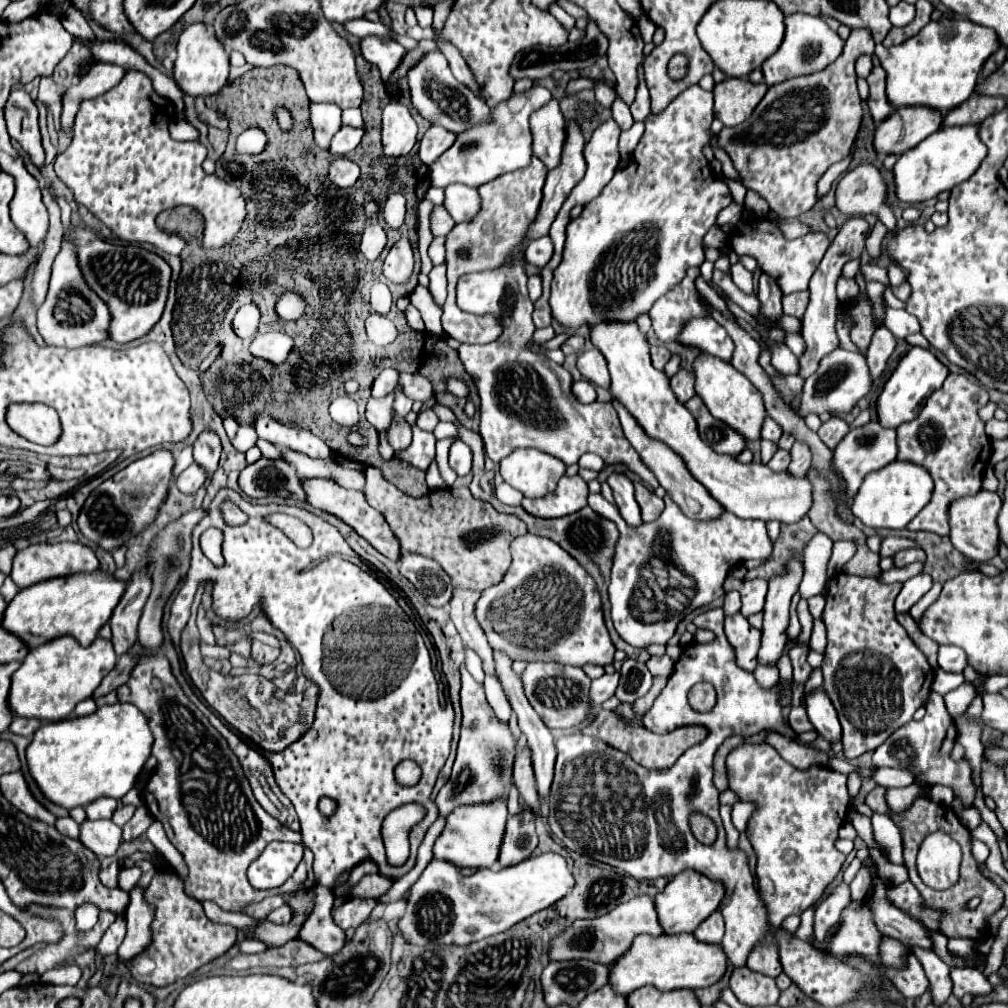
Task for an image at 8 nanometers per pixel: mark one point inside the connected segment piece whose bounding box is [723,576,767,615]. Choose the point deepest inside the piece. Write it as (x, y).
(753, 591)

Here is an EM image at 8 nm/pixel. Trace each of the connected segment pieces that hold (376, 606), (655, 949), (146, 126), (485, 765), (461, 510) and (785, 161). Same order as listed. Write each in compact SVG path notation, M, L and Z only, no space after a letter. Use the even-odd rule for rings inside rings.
M221 489L209 507L209 515L203 521L199 521L197 527L193 529L191 567L189 567L185 585L179 589L179 593L173 599L171 615L167 621L169 637L175 649L179 649L179 637L189 621L189 607L193 603L193 595L203 581L213 583L213 611L223 621L241 621L255 609L255 605L261 603L261 611L267 615L271 625L277 627L285 635L285 639L299 651L303 659L303 675L311 679L315 685L319 685L319 701L317 701L313 725L295 743L287 745L283 751L267 751L267 757L273 765L275 779L281 791L295 805L295 811L301 821L303 843L315 853L313 871L319 885L323 887L333 887L339 873L355 867L359 861L367 857L371 857L377 863L379 873L389 877L403 877L413 867L417 847L421 845L425 831L437 819L435 805L431 801L431 791L441 767L449 757L451 735L453 735L453 723L451 723L453 715L447 715L447 711L439 702L437 681L435 681L430 654L419 631L415 629L413 621L405 615L405 611L399 607L395 597L377 579L373 579L369 573L365 573L351 561L343 559L351 555L357 555L357 553L349 547L349 543L339 533L339 529L327 523L323 517L293 505L275 505L275 503L253 505L245 501L237 491ZM223 501L233 501L241 511L249 515L249 521L237 527L227 525L219 509ZM273 511L299 517L303 523L307 523L313 531L313 539L315 539L313 545L309 549L299 549L281 529L265 523L263 515L269 515ZM209 527L219 527L225 535L223 567L215 567L201 551L197 551L199 537ZM323 639L327 641L325 667L323 667ZM401 759L413 759L421 767L423 775L417 785L413 787L397 785L393 769ZM323 795L339 803L337 813L333 817L321 817L317 811L317 799ZM407 803L419 803L425 807L427 813L423 821L409 831L409 843L411 843L409 859L403 865L395 867L387 861L387 855L385 855L381 823L393 809Z
M691 933L683 935L637 935L625 955L621 955L609 971L609 985L617 995L629 995L643 985L653 985L659 991L675 989L701 989L719 981L725 973L727 957L721 945L697 941Z
M125 71L125 77L119 85L107 91L101 97L85 99L79 105L79 113L75 117L73 141L71 145L55 159L59 179L73 189L73 195L79 205L93 209L93 215L109 227L119 239L123 241L137 241L137 243L151 243L159 253L181 253L185 241L175 235L167 233L157 227L155 217L163 209L171 209L177 205L191 205L205 217L205 247L221 247L229 243L245 217L245 201L237 187L231 187L223 179L215 175L207 175L201 163L207 157L207 149L199 147L199 143L177 143L169 137L169 123L171 115L159 111L155 97L155 89L151 79L141 71Z
M461 665L461 739L457 747L457 757L453 765L451 779L441 787L435 805L439 809L439 817L451 815L451 811L459 805L477 805L477 803L493 803L497 799L507 799L513 783L513 763L515 763L515 737L511 735L509 723L503 723L495 717L487 697L483 683L475 681L473 675Z
M367 467L365 477L367 503L385 515L403 551L435 559L457 589L483 593L503 579L511 565L511 541L527 533L527 525L519 517L499 513L489 501L475 499L467 487L431 489L423 497L409 497L389 483L379 467Z
M851 29L851 39L847 39L845 53L837 61L811 75L799 75L783 83L771 85L765 93L765 99L753 111L751 119L737 127L723 127L723 131L719 133L719 145L729 153L735 169L743 177L743 185L757 191L769 203L775 215L783 219L793 219L809 211L815 205L815 183L819 181L819 177L827 171L829 165L849 157L863 115L861 97L855 83L855 59L859 55L871 55L873 49L875 41L869 29Z

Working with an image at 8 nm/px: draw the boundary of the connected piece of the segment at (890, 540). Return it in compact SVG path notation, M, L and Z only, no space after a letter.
M885 537L883 543L881 543L881 557L887 557L887 555L895 555L899 549L905 549L905 547L913 547L917 543L909 541L909 539L903 539L903 537Z

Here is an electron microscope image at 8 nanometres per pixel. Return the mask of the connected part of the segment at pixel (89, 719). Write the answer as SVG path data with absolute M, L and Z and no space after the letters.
M127 703L99 707L85 717L69 717L59 723L43 723L27 747L29 773L43 795L65 809L85 807L99 797L121 799L141 773L151 755L153 735L145 715Z

